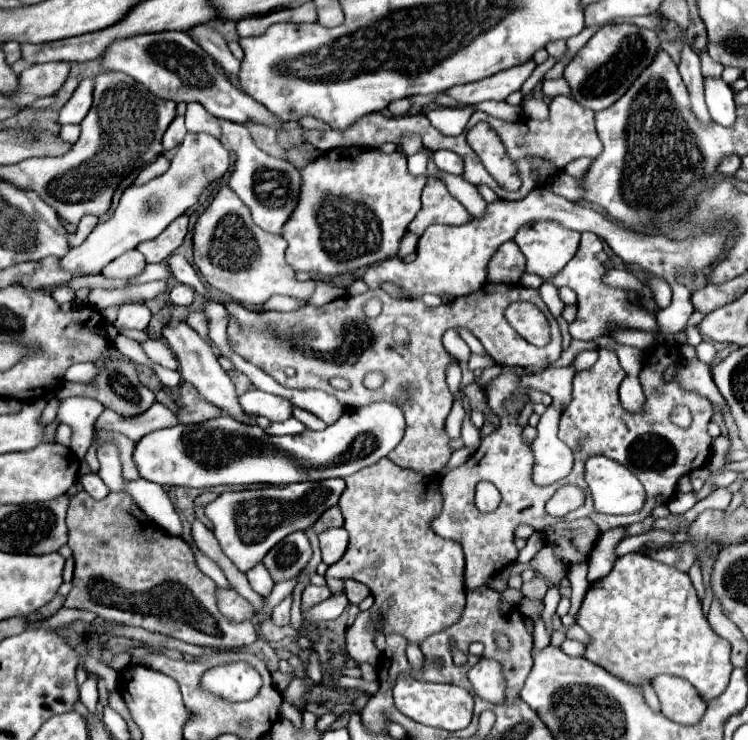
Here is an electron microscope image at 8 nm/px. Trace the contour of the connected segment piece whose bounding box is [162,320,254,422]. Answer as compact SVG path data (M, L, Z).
M178 320L178 322L170 322L168 326L162 328L162 336L166 338L168 346L174 350L174 354L178 356L180 360L180 372L182 372L182 378L184 382L190 382L198 388L198 392L208 400L212 402L214 406L226 410L232 418L240 420L240 422L254 422L252 418L248 418L244 414L244 410L240 408L238 404L238 396L236 396L236 390L234 390L234 384L232 380L228 378L228 374L220 368L218 364L218 356L212 348L212 344L204 338L200 338L200 334L196 330L192 330L184 320Z

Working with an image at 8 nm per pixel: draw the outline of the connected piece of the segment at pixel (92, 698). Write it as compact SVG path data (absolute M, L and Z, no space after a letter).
M88 674L88 680L80 686L80 700L82 704L90 710L96 712L96 704L98 704L98 688L96 688L96 676Z

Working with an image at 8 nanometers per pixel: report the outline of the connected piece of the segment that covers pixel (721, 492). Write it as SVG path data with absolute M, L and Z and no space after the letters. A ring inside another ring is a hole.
M718 488L716 492L712 492L708 498L704 498L702 502L696 502L692 510L688 510L684 516L688 520L696 520L700 512L704 512L706 508L718 508L718 510L726 510L726 506L730 504L732 492L728 488Z

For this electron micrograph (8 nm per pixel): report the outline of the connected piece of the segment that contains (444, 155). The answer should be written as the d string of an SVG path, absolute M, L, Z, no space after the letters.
M438 150L438 152L434 152L434 162L440 170L444 170L448 174L462 174L464 172L464 160L454 152Z

